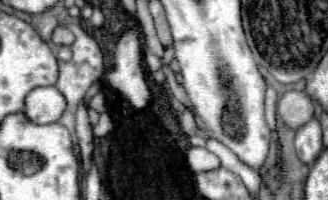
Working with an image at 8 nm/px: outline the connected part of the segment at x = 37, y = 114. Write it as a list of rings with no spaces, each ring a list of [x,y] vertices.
[[[56,87],[32,89],[24,101],[24,115],[34,123],[54,123],[62,117],[66,99]]]

